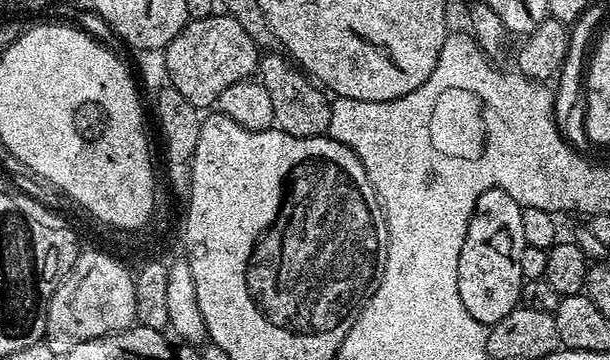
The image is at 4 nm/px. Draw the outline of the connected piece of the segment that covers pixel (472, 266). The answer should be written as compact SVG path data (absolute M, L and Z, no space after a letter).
M492 188L479 198L467 226L467 238L459 254L459 298L463 298L467 314L471 314L471 318L486 326L492 326L507 318L507 314L511 314L511 310L515 310L521 303L523 281L519 258L526 245L521 209L521 204L511 198L511 194L507 194L502 188Z

